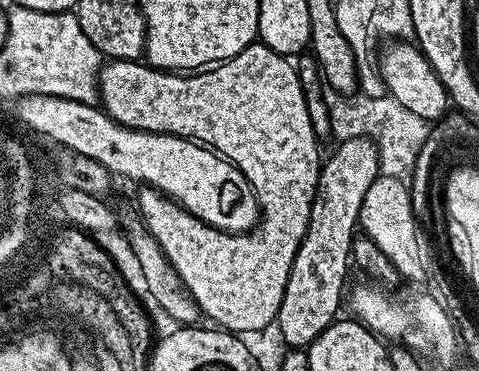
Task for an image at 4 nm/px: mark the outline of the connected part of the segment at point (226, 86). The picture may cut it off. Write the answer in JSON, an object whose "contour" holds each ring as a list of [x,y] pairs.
{"contour":[[[256,41],[231,59],[224,60],[214,67],[203,69],[196,73],[172,73],[170,70],[160,71],[157,67],[134,59],[113,59],[104,62],[99,69],[98,98],[101,100],[102,110],[106,111],[116,123],[121,123],[125,127],[133,127],[136,131],[156,131],[159,135],[180,135],[182,139],[189,139],[202,146],[209,147],[212,151],[222,155],[224,159],[234,163],[237,170],[247,178],[249,185],[255,191],[255,200],[259,202],[259,221],[250,231],[242,233],[218,231],[217,228],[211,227],[205,221],[201,221],[196,215],[190,215],[184,207],[179,206],[175,200],[169,199],[166,195],[156,191],[154,187],[144,186],[140,190],[143,192],[139,195],[139,203],[137,202],[137,210],[143,216],[143,220],[147,222],[149,233],[153,233],[157,245],[161,245],[165,257],[169,260],[181,281],[187,286],[187,292],[195,298],[195,303],[199,306],[200,312],[206,318],[208,315],[215,322],[212,324],[216,328],[232,333],[244,333],[243,331],[249,331],[245,333],[263,333],[270,328],[267,327],[270,323],[272,326],[278,320],[281,299],[285,297],[285,285],[289,281],[289,273],[295,260],[295,254],[299,252],[299,245],[307,232],[311,202],[315,196],[315,186],[319,180],[321,154],[319,155],[318,146],[320,144],[317,142],[313,125],[310,124],[309,111],[306,109],[306,98],[303,96],[304,80],[295,72],[295,67],[291,63],[294,62],[288,56],[279,55],[273,49],[266,47],[265,44]]]}

